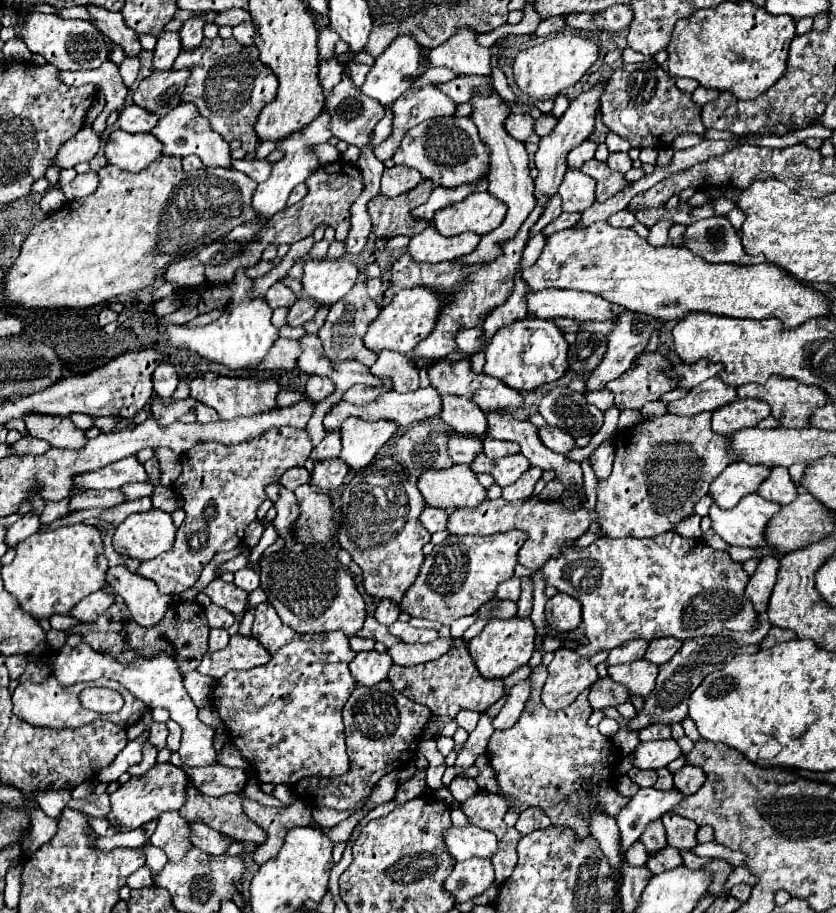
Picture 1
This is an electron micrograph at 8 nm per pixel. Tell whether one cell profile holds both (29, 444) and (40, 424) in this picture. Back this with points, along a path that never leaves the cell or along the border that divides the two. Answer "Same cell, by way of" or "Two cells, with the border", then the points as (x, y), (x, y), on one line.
Two cells, with the border (29, 434), (35, 435), (38, 439), (44, 440), (45, 442), (47, 442), (47, 444), (51, 445), (51, 448)

